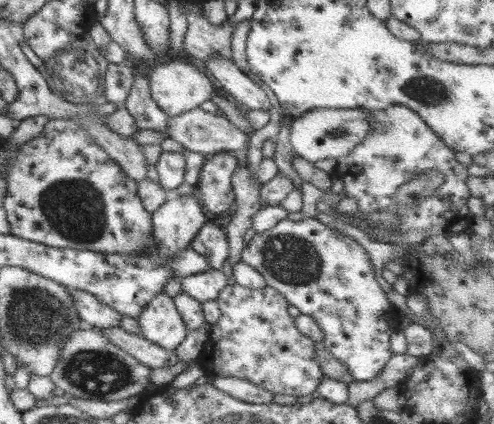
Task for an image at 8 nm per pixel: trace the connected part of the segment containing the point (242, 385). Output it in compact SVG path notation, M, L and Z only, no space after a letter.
M214 376L212 382L217 390L245 403L273 403L275 393L245 379Z

